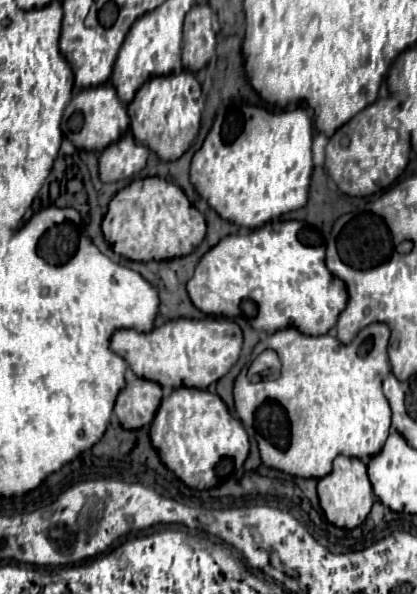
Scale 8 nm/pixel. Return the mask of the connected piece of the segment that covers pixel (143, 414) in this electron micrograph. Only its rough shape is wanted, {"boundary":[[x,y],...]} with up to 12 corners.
{"boundary":[[150,380],[128,382],[114,406],[126,430],[152,422],[162,388]]}

